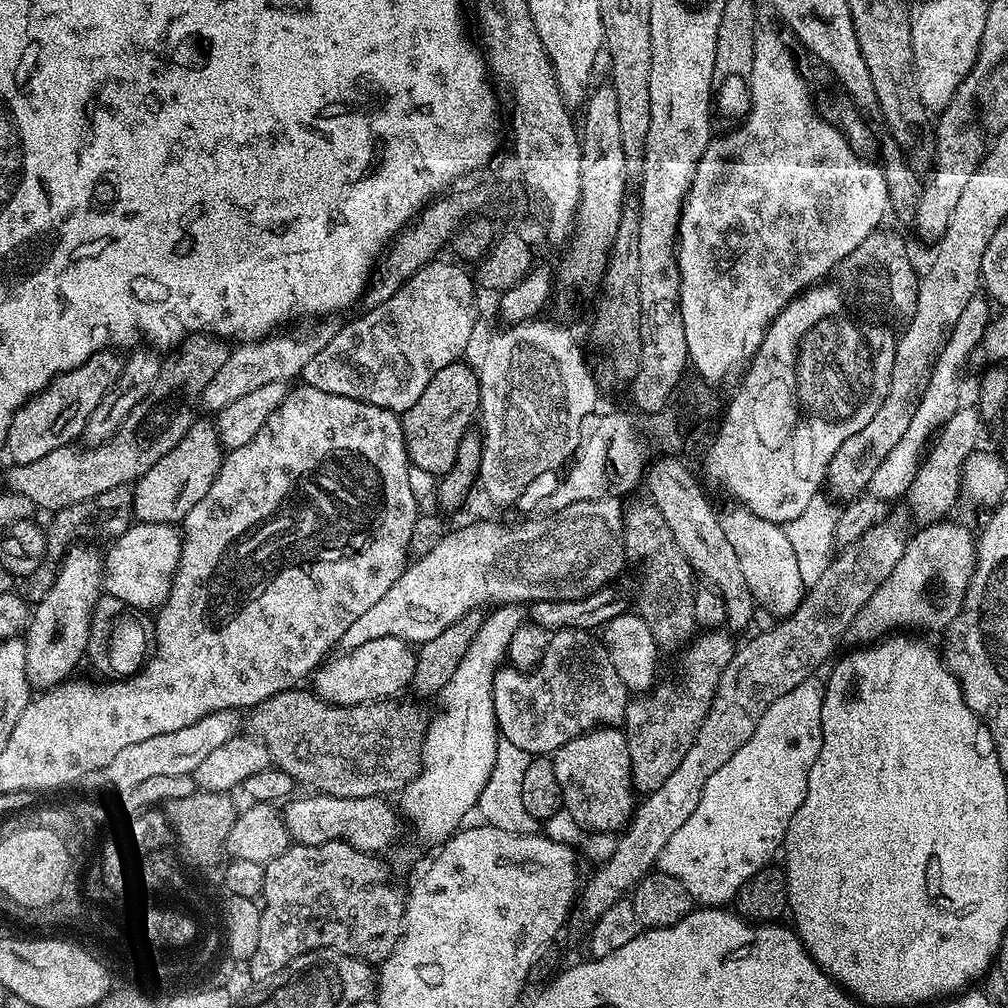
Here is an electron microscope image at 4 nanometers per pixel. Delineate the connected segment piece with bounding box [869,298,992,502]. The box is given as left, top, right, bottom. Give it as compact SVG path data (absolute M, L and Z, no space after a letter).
M980 298L971 300L962 310L957 323L950 332L950 337L946 340L946 345L943 346L942 352L938 356L938 361L932 367L930 383L923 391L922 401L919 402L918 409L914 412L910 427L906 429L906 433L902 434L901 441L890 450L885 461L874 472L869 487L872 495L876 496L880 502L894 500L907 493L921 463L923 450L929 443L930 434L932 436L938 429L941 429L943 424L959 409L960 367L967 362L972 349L975 347L977 349L981 345L992 314L987 304L981 300Z

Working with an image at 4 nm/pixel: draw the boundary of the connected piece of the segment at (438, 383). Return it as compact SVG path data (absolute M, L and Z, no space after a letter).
M457 362L446 366L442 370L433 372L426 390L422 390L422 398L410 406L402 414L402 423L404 426L404 445L408 451L408 458L413 469L421 468L424 472L429 472L435 478L443 478L448 475L449 470L454 466L458 458L458 446L462 438L469 435L471 426L477 419L480 410L480 377L477 369L472 368L465 362Z

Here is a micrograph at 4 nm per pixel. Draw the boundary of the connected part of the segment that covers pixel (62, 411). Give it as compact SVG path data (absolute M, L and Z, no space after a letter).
M112 350L95 352L86 362L82 362L82 366L53 378L42 391L37 392L27 404L22 405L14 413L10 422L8 443L6 445L6 451L12 455L12 458L10 458L12 464L38 462L38 458L46 458L46 454L50 454L50 450L71 445L75 441L72 439L76 435L79 437L83 433L84 427L88 424L90 414L94 414L98 402L102 402L102 398L112 389L114 382L118 378L122 360L121 357L118 358L115 355L119 356Z

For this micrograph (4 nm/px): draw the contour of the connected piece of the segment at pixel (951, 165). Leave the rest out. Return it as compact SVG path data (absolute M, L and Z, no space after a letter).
M975 79L962 81L954 98L939 113L940 125L934 131L934 155L928 182L923 185L918 202L914 231L924 240L938 242L946 234L950 214L958 206L958 197L962 194L970 174L980 165L986 155L986 140L980 137L981 129L972 125L972 103L976 100Z

